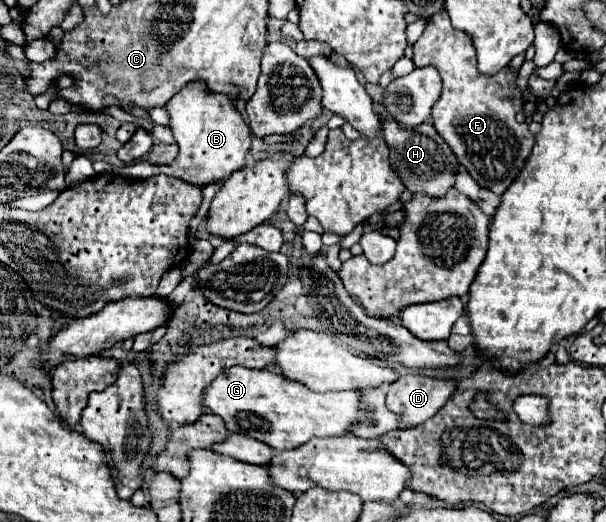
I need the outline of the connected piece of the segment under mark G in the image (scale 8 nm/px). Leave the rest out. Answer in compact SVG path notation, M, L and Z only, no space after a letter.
M236 365L224 369L204 389L202 403L208 411L224 419L230 433L246 433L278 451L284 451L300 447L312 437L336 437L346 433L356 417L360 395L351 390L314 393L302 383L284 379L280 373Z

